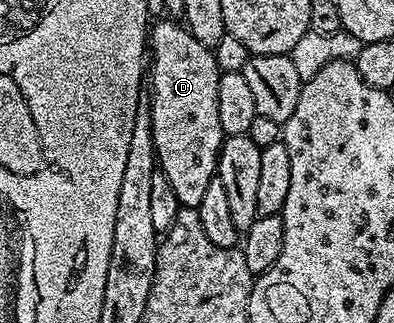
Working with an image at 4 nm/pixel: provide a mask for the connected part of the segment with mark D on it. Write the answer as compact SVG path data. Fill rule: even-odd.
M176 20L164 21L168 22L160 22L157 26L155 23L150 30L150 120L156 164L159 173L166 176L172 194L180 201L181 207L199 208L210 180L217 177L220 146L226 137L218 121L218 80L222 71L216 62L215 53L209 47L198 44L187 26Z

